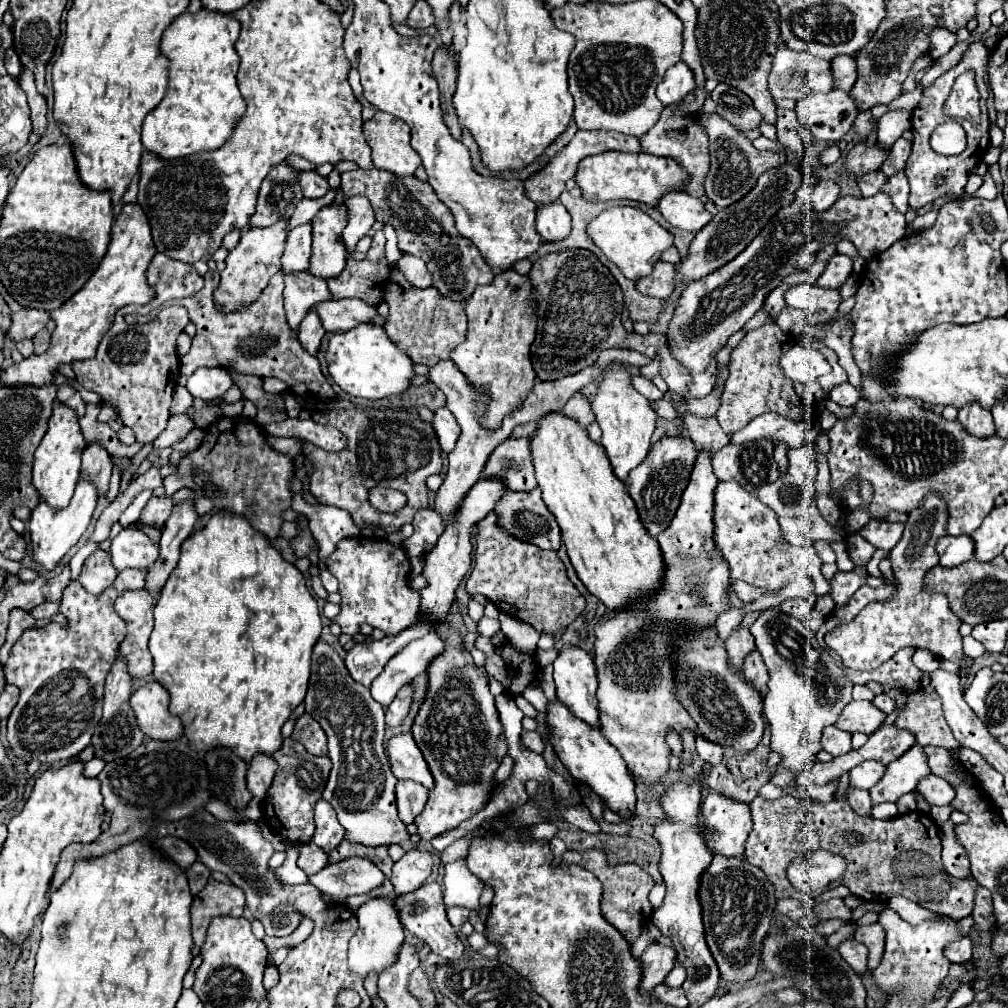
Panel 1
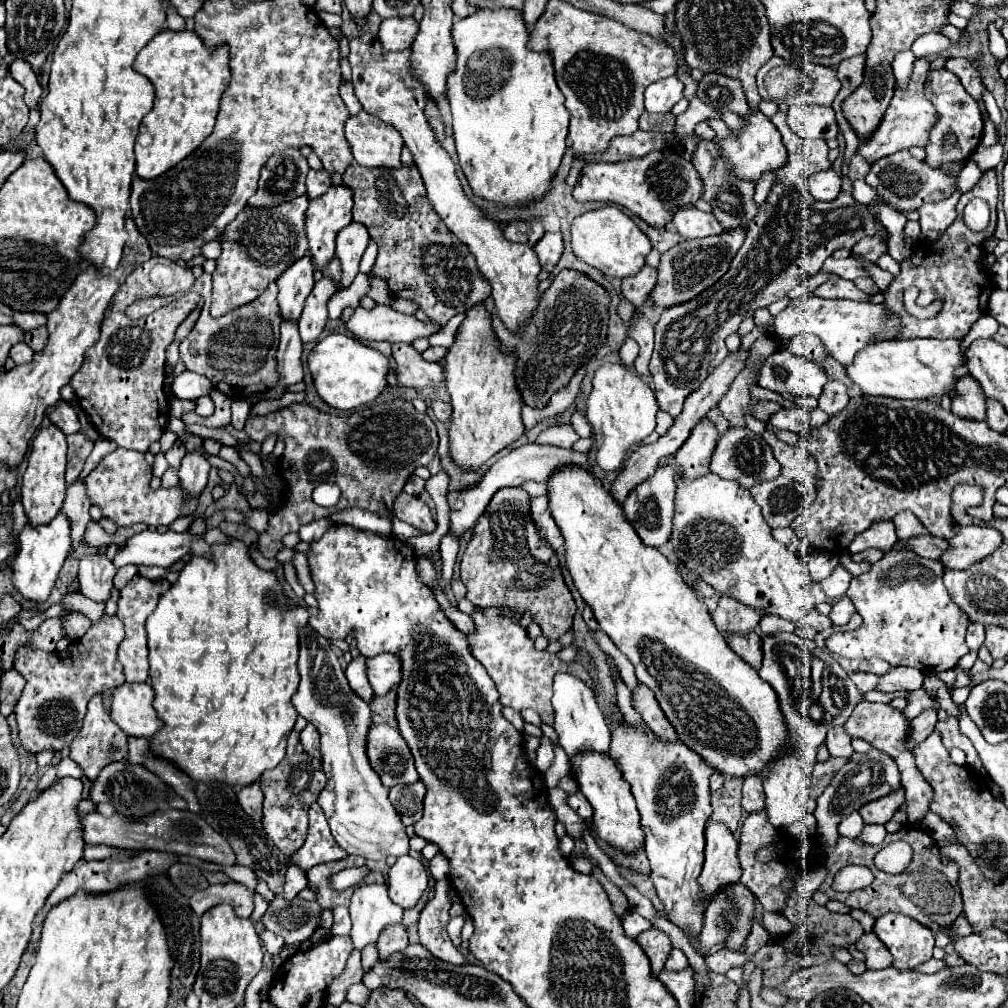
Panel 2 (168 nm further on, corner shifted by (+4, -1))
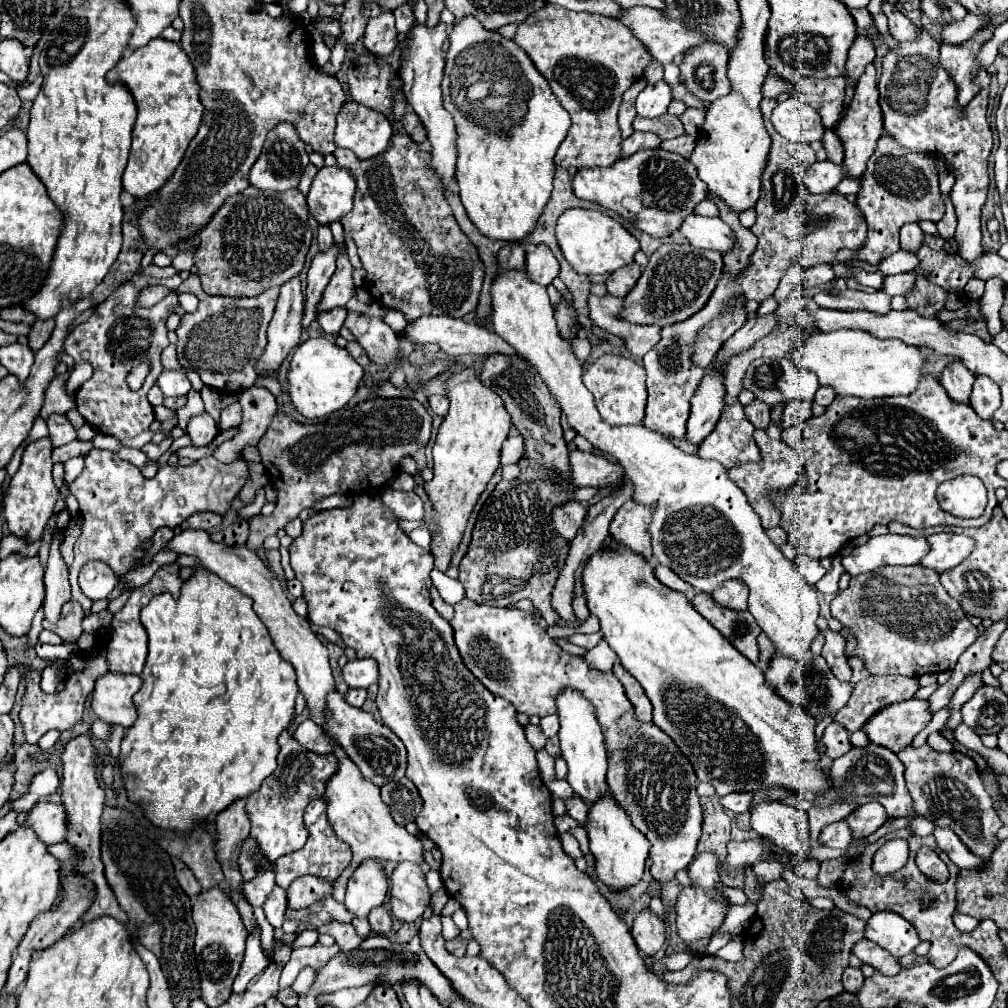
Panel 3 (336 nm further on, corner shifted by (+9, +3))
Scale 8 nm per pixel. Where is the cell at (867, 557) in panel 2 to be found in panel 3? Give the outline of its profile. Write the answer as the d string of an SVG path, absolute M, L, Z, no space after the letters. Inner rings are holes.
M886 533L854 547L854 551L842 559L842 565L850 575L874 571L880 565L916 565L928 549L930 545L924 537Z

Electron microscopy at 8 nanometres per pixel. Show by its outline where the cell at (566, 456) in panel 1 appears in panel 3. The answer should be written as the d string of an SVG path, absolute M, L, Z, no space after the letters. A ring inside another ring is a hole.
M614 541L616 545L602 545L586 563L584 563L584 571L582 571L582 587L584 587L584 595L588 601L588 609L594 617L598 617L600 621L600 631L604 641L616 651L622 667L644 687L648 699L654 705L654 723L672 737L672 741L680 747L680 751L688 757L688 761L692 763L696 775L700 781L712 783L718 795L728 795L732 791L764 791L776 785L784 785L784 787L792 787L798 793L820 793L824 791L824 783L826 783L826 773L820 767L820 741L816 741L814 735L814 727L816 721L814 717L810 717L804 709L794 707L790 703L786 703L782 697L776 695L776 691L766 683L762 669L754 663L750 663L742 653L736 653L736 649L732 649L732 645L728 645L728 641L724 641L724 637L720 637L720 633L716 633L716 629L712 629L712 625L708 625L708 621L704 621L704 617L700 617L700 613L694 609L694 605L686 599L684 593L678 593L666 585L662 585L656 575L654 575L654 567L644 561L644 557L640 557L638 553L632 553L626 545L620 545L620 541Z

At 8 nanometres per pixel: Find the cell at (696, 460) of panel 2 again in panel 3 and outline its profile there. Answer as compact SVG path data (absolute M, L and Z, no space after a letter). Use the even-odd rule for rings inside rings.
M712 365L708 369L710 371L704 373L700 387L690 401L690 417L686 425L686 441L696 447L700 445L700 441L704 441L704 437L708 437L708 433L712 433L724 409L722 373L712 373Z

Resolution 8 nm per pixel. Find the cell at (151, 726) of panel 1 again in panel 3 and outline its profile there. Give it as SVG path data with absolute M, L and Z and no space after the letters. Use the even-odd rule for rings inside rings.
M106 673L96 681L92 693L94 713L108 725L132 727L136 721L136 707L132 695L140 689L142 679L138 675Z

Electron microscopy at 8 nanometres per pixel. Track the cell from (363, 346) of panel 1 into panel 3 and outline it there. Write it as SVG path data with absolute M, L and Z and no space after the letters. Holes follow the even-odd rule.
M316 337L304 341L296 349L288 373L288 383L290 383L288 391L296 409L302 415L314 419L342 409L356 395L358 387L362 385L362 379L364 379L364 369L348 353L348 349L338 347L334 341L326 337Z

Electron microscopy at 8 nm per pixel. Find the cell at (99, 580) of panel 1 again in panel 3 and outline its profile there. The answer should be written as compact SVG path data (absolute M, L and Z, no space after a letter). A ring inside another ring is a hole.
M104 561L84 563L78 581L84 595L90 597L92 601L106 599L110 591L116 587L116 575L112 573L112 569L108 569L108 565L104 565Z

